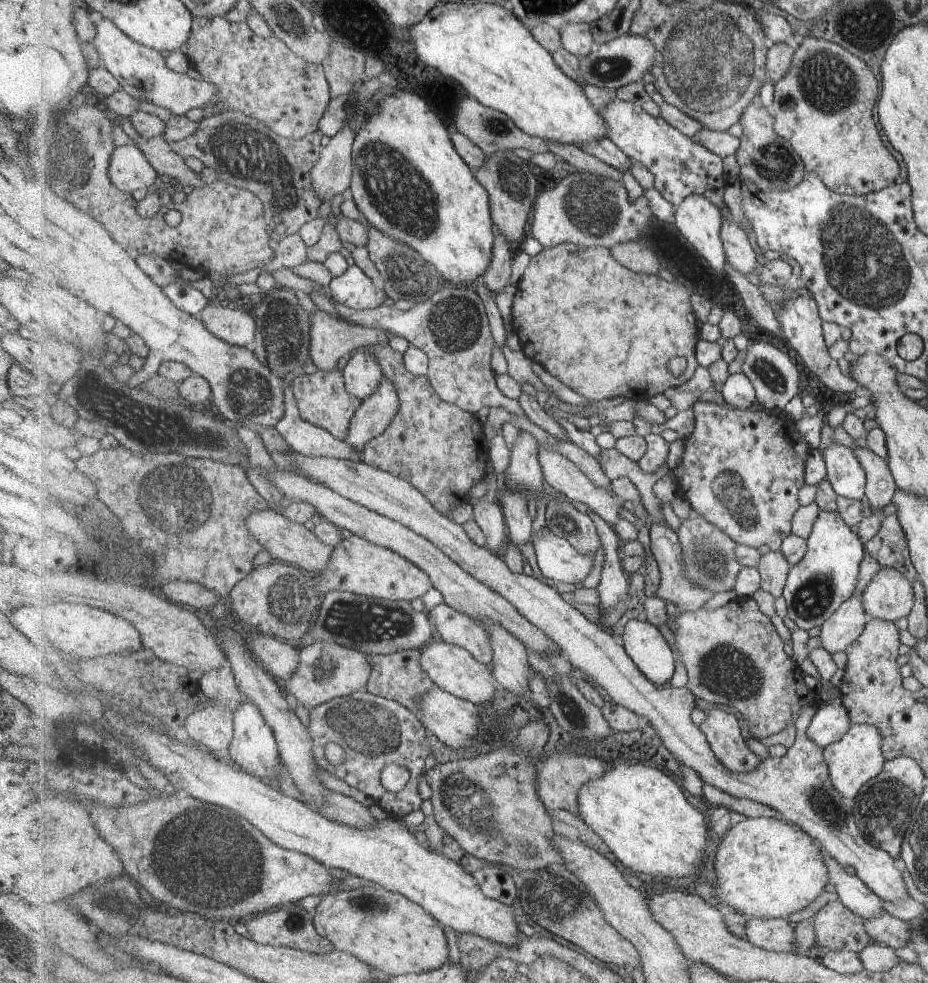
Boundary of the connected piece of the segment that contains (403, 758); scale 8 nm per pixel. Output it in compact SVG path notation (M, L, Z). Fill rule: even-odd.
M359 691L313 708L309 717L315 760L322 769L343 778L352 787L364 791L365 786L373 786L373 782L379 782L379 774L387 764L397 763L399 766L407 767L412 778L409 784L399 792L386 791L382 797L387 799L389 806L380 805L380 807L392 817L407 816L420 810L423 800L419 796L419 784L421 778L425 778L425 774L421 773L432 752L428 730L411 709L393 699ZM331 742L343 746L347 754L345 765L335 766L326 758L326 748Z

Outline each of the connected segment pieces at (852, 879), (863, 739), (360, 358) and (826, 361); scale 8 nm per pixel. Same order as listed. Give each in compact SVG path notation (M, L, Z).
M825 851L824 853L825 862L829 864L831 883L835 885L839 900L849 910L865 920L873 920L877 916L884 916L883 908L881 908L883 901L881 901L880 896L877 896L857 875L850 876L847 874L844 866L841 866L836 858Z
M853 723L851 730L841 740L825 747L824 756L828 760L833 786L845 798L855 798L867 782L881 774L885 762L883 740L884 736L877 726Z
M370 346L353 351L342 372L349 394L353 394L363 401L371 396L384 380L381 362L377 360L377 356L373 354Z
M805 290L800 291L797 298L785 302L776 315L781 323L783 330L783 339L787 346L791 346L796 350L800 356L802 362L801 367L807 368L811 371L816 380L821 380L832 391L840 394L853 394L856 393L860 396L870 395L867 388L863 388L861 384L857 384L857 381L853 377L846 376L841 372L839 364L836 359L833 358L830 352L830 348L827 348L825 344L825 334L823 334L823 320L819 316L819 308L817 308L817 302L813 296L804 294Z

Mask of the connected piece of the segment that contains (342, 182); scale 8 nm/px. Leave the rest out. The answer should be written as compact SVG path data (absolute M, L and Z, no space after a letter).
M353 120L323 145L321 156L312 170L313 188L323 202L337 194L348 195L354 172L353 148L356 130Z

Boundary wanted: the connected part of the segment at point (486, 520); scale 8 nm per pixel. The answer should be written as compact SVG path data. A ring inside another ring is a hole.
M484 497L478 501L474 507L477 524L487 536L486 547L496 552L508 540L504 508L499 498L487 501Z

